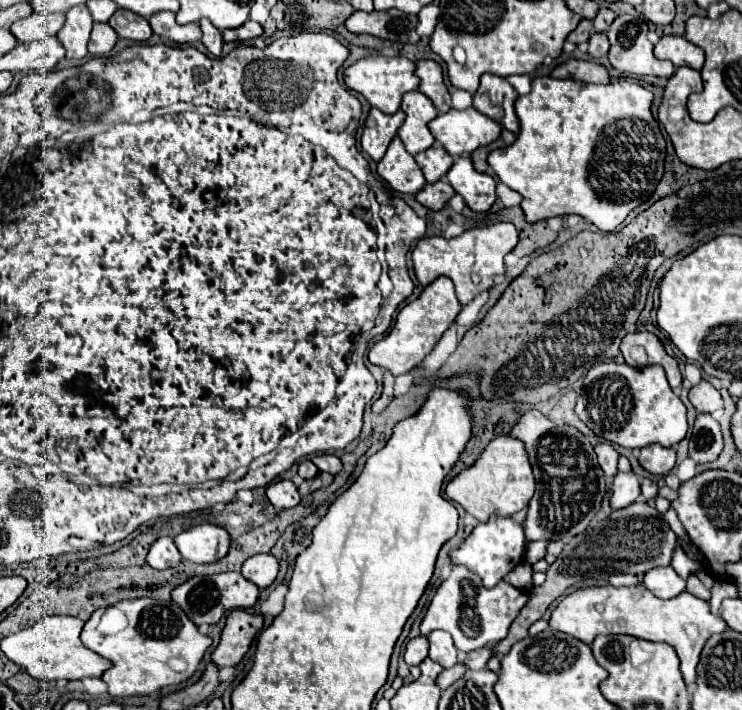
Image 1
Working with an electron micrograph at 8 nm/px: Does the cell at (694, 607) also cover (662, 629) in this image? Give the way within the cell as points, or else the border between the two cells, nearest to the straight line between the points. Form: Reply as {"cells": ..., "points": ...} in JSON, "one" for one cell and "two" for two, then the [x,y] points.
{"cells":"one","points":[[675,614]]}

